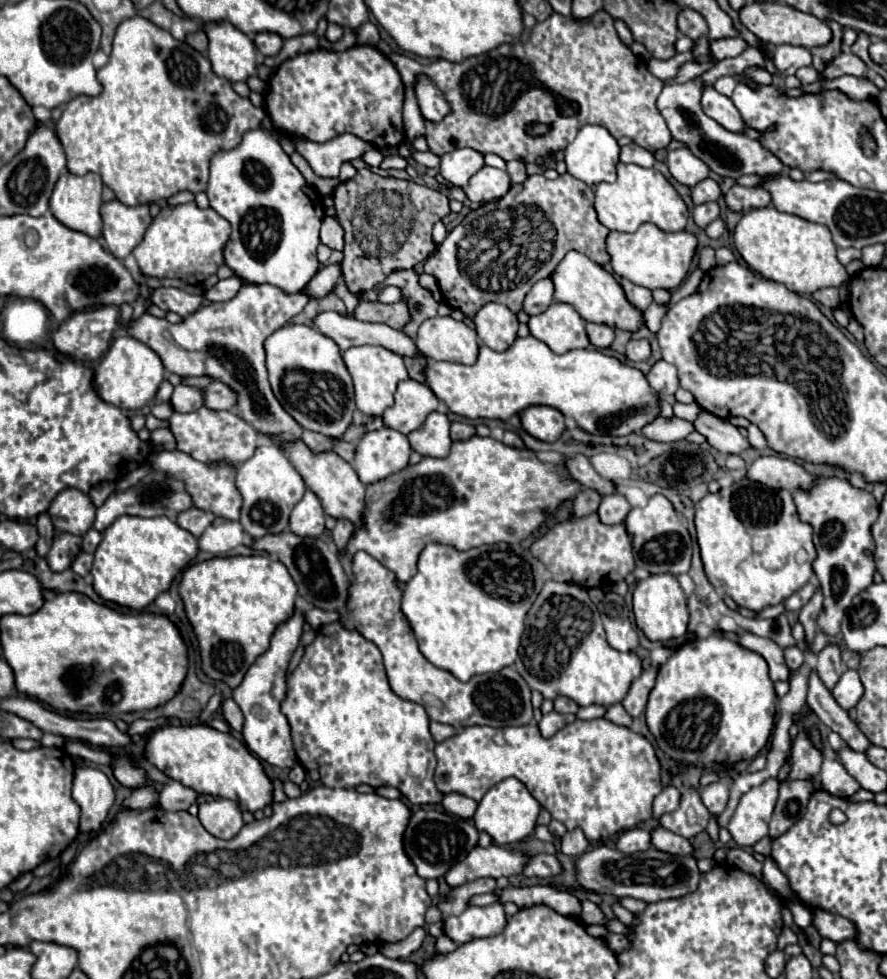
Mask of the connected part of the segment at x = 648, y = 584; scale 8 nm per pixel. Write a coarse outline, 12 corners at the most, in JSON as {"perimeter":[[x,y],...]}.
{"perimeter":[[655,574],[633,592],[639,630],[653,642],[683,636],[687,598],[677,578]]}

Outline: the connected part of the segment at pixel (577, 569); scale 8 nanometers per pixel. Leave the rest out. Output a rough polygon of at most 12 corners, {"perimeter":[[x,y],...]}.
{"perimeter":[[597,512],[531,548],[557,582],[605,588],[635,568],[625,524]]}

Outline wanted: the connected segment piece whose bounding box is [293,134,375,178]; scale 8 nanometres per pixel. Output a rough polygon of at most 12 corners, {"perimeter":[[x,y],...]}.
{"perimeter":[[341,134],[325,144],[293,138],[297,152],[321,178],[337,178],[347,160],[375,150]]}

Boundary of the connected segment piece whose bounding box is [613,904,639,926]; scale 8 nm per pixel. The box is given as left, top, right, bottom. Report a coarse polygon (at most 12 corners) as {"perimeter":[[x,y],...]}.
{"perimeter":[[613,904],[613,914],[627,926],[637,924],[633,912]]}

